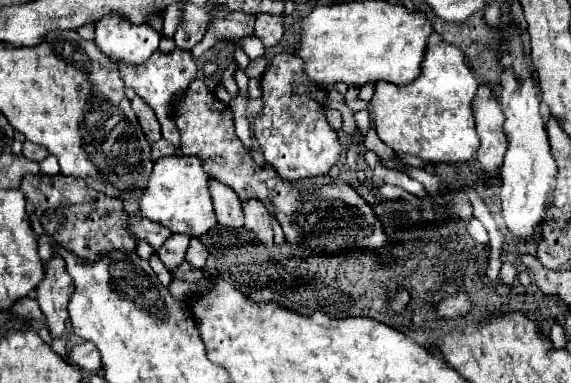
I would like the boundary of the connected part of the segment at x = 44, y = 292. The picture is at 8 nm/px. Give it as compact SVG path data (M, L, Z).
M53 253L45 267L45 279L37 287L37 301L53 337L59 337L67 321L67 303L73 293L73 279L65 269L65 261Z

